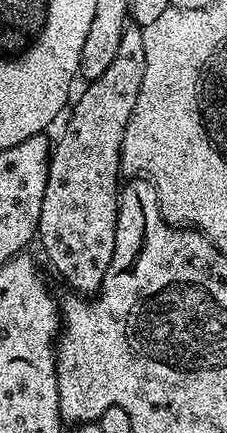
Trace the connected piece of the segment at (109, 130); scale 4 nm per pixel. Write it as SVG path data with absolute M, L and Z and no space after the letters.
M132 22L126 24L123 30L123 38L119 42L115 59L111 62L111 66L107 66L107 70L103 70L103 74L99 74L99 78L88 81L84 86L85 93L76 100L72 105L71 111L68 113L69 121L65 124L65 129L61 132L61 137L55 140L51 148L49 158L49 173L47 174L47 190L43 190L43 210L39 210L39 226L37 227L36 239L41 240L41 248L49 255L51 263L57 267L57 272L70 284L72 291L77 294L95 294L103 282L103 274L107 274L107 266L111 266L111 258L115 254L115 230L117 229L117 197L119 195L119 181L122 179L121 171L121 147L123 146L123 134L127 130L127 122L131 118L131 114L135 110L135 102L139 98L139 90L143 86L143 74L147 74L147 49L143 47L143 34L138 24Z

